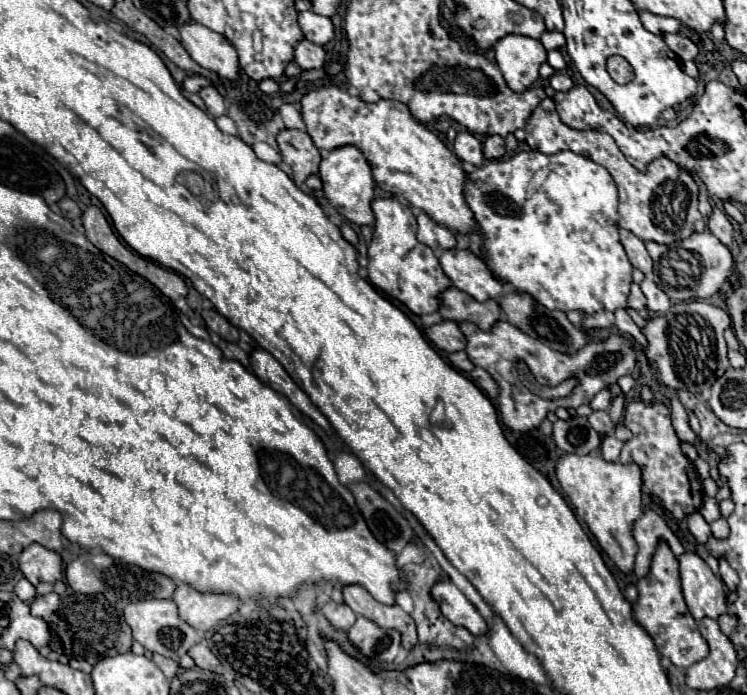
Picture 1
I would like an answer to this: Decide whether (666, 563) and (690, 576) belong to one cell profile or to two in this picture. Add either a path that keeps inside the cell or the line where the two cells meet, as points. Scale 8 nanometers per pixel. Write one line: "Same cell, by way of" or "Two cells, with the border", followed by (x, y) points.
Two cells, with the border (678, 558), (679, 577), (683, 597), (685, 603), (687, 604), (687, 607), (689, 608), (689, 611), (691, 612), (691, 615), (696, 619), (697, 622)

